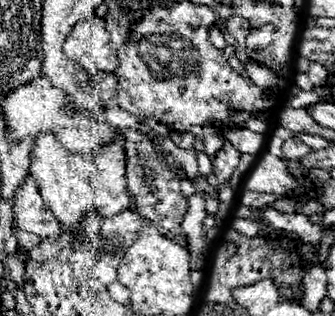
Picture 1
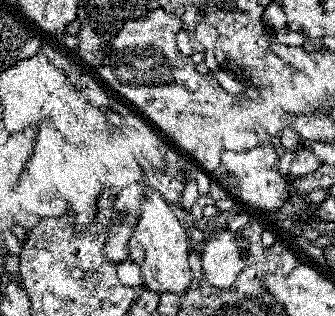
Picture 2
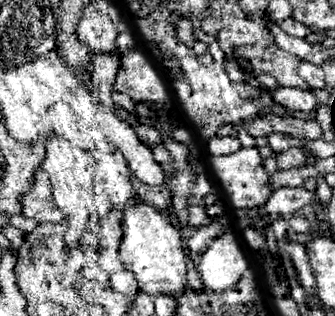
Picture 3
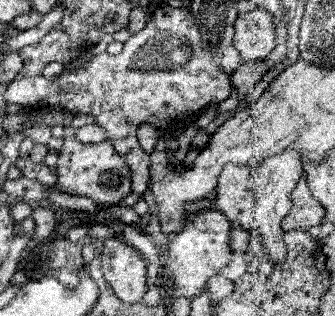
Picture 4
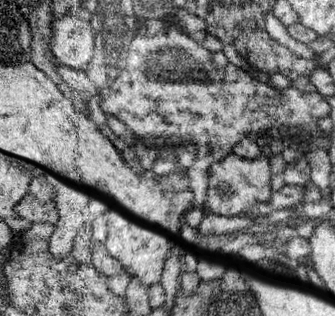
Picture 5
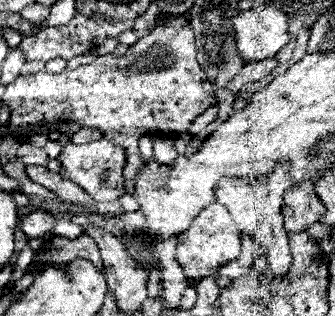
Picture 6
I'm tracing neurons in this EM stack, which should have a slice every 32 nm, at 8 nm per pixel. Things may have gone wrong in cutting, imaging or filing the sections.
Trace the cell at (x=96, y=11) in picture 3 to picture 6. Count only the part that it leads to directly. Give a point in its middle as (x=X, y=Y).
(x=262, y=30)

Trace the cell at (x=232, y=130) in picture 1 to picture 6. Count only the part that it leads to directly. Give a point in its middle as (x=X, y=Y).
(x=86, y=135)

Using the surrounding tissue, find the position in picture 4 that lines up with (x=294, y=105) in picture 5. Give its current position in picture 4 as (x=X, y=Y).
(x=39, y=91)

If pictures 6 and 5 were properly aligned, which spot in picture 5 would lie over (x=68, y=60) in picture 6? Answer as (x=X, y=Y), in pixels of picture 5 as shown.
(x=268, y=73)

